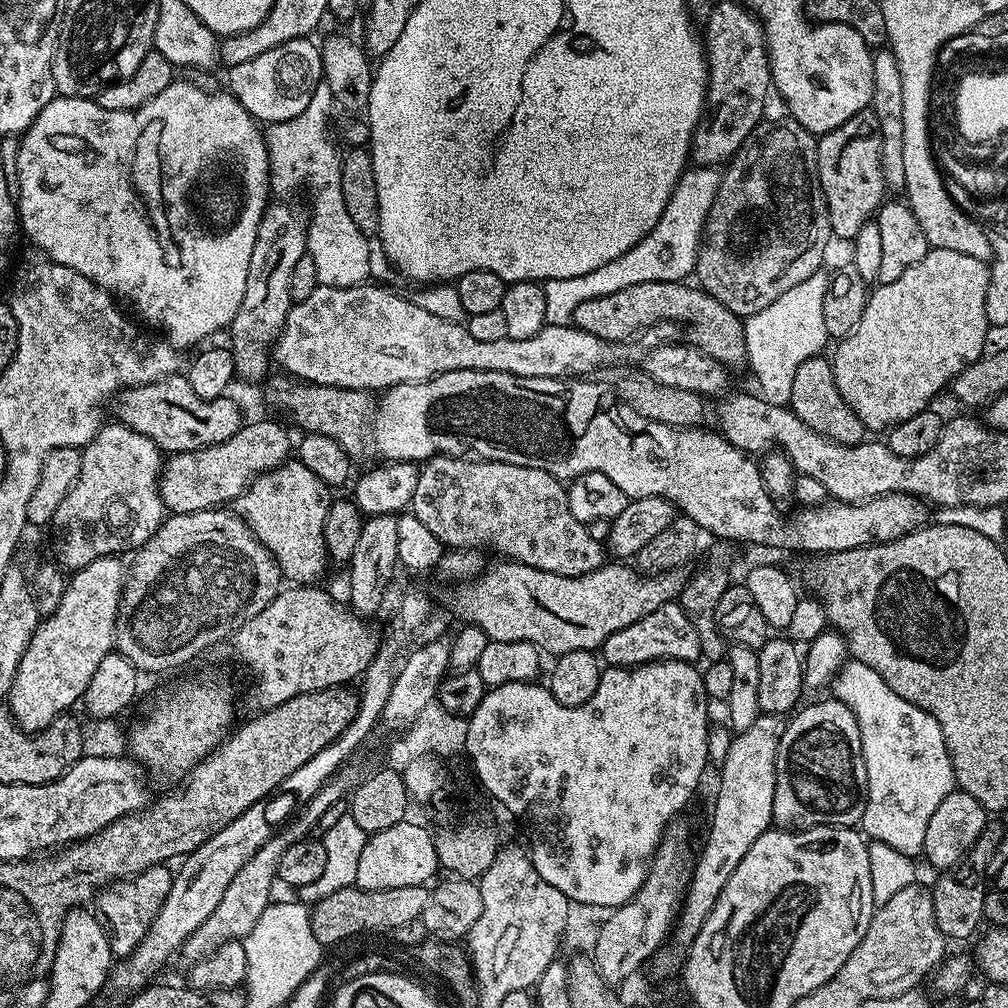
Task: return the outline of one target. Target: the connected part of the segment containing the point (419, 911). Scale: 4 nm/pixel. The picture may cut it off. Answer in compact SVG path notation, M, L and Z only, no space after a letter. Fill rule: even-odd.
M425 885L397 886L394 890L362 890L358 887L334 890L326 898L315 901L317 905L315 930L320 940L335 940L347 932L368 927L391 927L392 924L412 923L423 917L429 889Z

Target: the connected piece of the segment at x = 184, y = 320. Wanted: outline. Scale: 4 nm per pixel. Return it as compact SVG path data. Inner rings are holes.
M177 79L166 86L166 90L158 94L158 98L150 98L150 102L138 106L133 112L102 110L95 99L57 95L20 136L20 149L16 159L14 188L18 193L18 224L23 235L25 232L36 243L33 245L54 262L70 266L70 270L78 270L78 274L90 278L121 301L132 300L137 314L141 316L139 319L149 320L164 328L163 335L168 343L181 350L187 350L191 344L203 345L207 336L212 336L223 328L225 331L238 314L242 306L242 294L246 294L246 274L250 270L250 254L254 254L258 226L270 203L265 133L258 121L236 101L236 97L224 92L207 92L196 84L187 84L186 81Z

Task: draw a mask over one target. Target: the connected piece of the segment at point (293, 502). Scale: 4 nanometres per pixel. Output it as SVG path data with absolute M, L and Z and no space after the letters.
M289 458L285 460L284 463L278 465L278 467L276 467L274 470L263 472L263 474L261 474L258 479L256 479L255 482L252 483L238 499L236 499L234 502L234 511L237 516L240 516L243 520L245 520L245 522L248 524L249 530L252 531L254 535L262 542L262 546L266 546L266 550L270 550L272 552L273 558L276 559L276 565L280 567L283 579L296 586L308 586L313 582L319 581L316 579L323 574L324 567L326 567L327 564L330 564L328 546L324 542L324 516L328 512L329 503L330 489L328 485L322 483L316 474L311 473L310 470L306 470L306 466L299 458Z

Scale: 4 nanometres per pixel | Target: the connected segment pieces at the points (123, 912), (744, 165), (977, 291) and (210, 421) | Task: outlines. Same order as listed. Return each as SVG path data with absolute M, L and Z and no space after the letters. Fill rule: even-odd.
M155 864L136 876L114 880L107 888L100 889L94 900L94 915L110 942L113 957L130 955L140 945L142 938L146 938L158 910L162 910L162 902L166 902L166 894L170 894L173 875L171 867L168 869L164 864Z
M788 118L785 121L765 138L760 156L752 160L751 143L748 142L741 144L736 151L723 171L720 190L704 227L704 239L696 253L694 276L700 279L697 280L699 287L741 318L766 310L774 298L782 298L782 294L798 286L798 282L806 282L806 278L816 276L824 260L828 240L833 239L826 198L816 173L817 137L797 120Z
M929 247L926 258L922 262L914 262L910 270L906 270L899 278L894 278L894 282L885 284L877 283L868 293L866 310L862 310L862 318L858 326L849 336L843 337L836 348L836 353L830 356L832 369L834 370L834 382L846 398L846 402L858 418L862 418L865 429L881 428L887 430L896 424L901 424L906 418L914 418L914 414L925 411L928 404L940 391L947 389L951 385L954 377L966 366L970 366L974 361L984 355L984 343L986 342L986 330L988 329L988 319L986 318L986 286L988 285L989 265L978 258L970 258L970 254L958 254L958 250L942 250L941 248Z
M177 374L167 380L127 389L123 393L123 408L117 419L131 429L138 430L138 434L146 434L146 438L154 441L161 453L202 450L206 446L218 446L218 442L234 438L234 434L244 427L246 417L230 397L225 394L213 400L198 398L187 375Z

